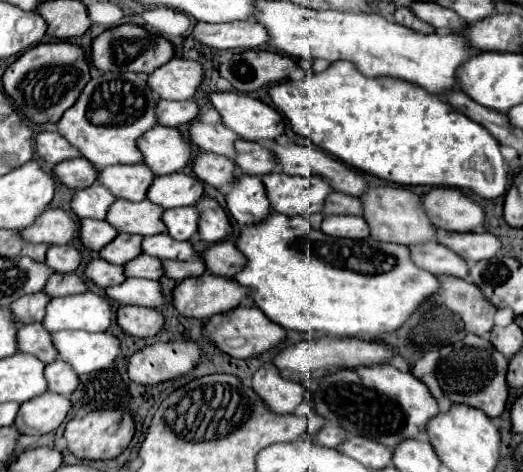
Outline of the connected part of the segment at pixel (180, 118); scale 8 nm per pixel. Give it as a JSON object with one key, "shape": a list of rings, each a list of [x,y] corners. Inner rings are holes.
{"shape":[[[160,101],[160,105],[156,107],[160,113],[160,125],[168,125],[168,127],[180,127],[186,123],[192,123],[198,113],[200,107],[196,105],[196,101]]]}

